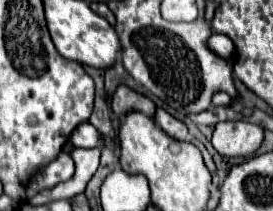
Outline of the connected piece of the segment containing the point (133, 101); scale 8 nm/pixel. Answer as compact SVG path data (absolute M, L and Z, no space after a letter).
M119 85L117 89L115 89L115 93L113 93L113 97L111 97L111 109L113 109L113 113L115 115L125 115L127 111L141 111L141 113L145 113L145 115L149 115L149 117L153 117L153 113L155 113L155 103L149 99L149 97L145 97L145 95L141 95L141 93L137 93L137 91L133 91L133 89L129 89L129 87L125 87L125 85Z

